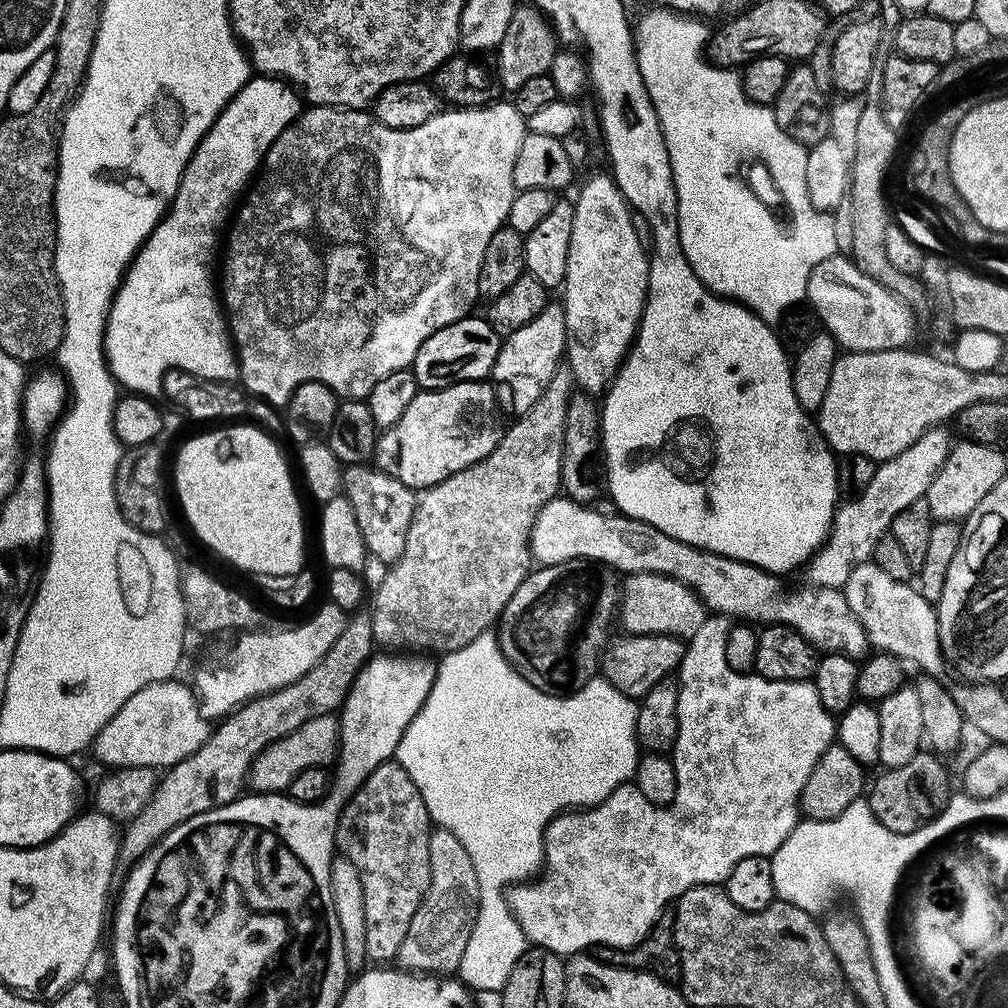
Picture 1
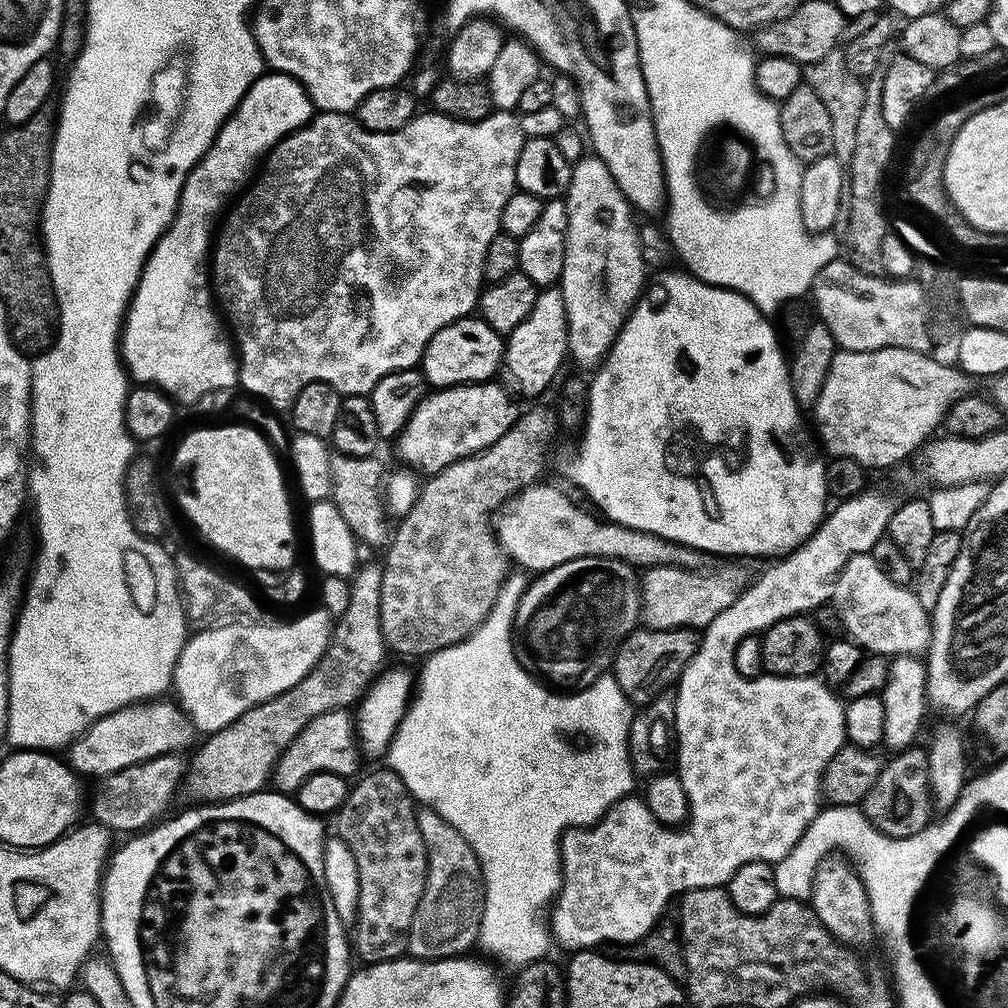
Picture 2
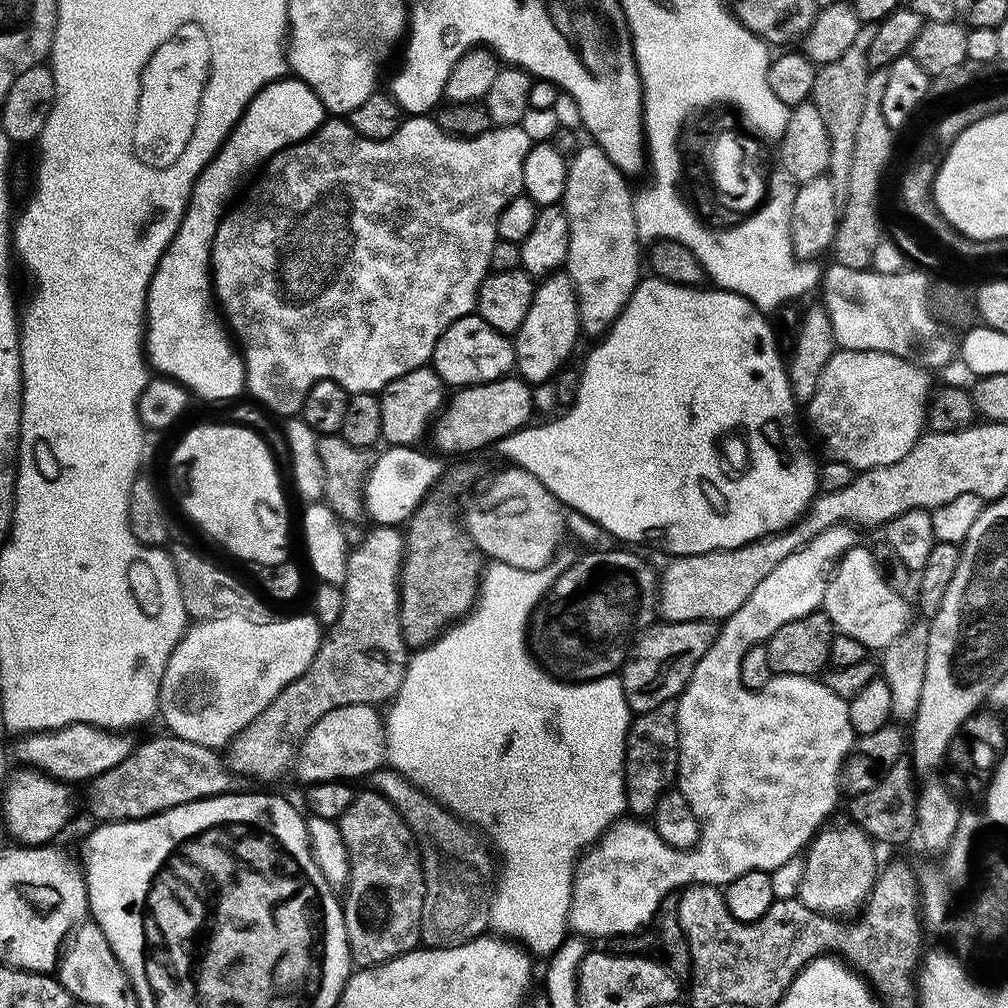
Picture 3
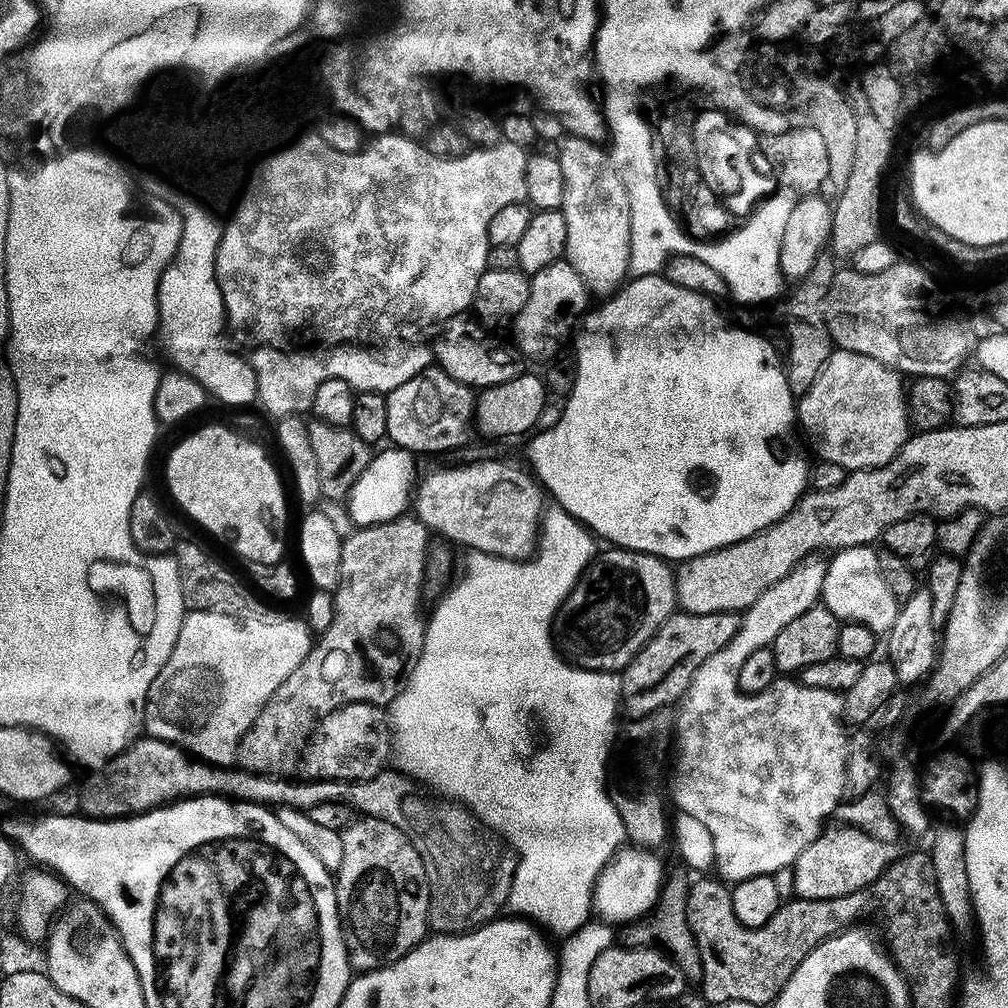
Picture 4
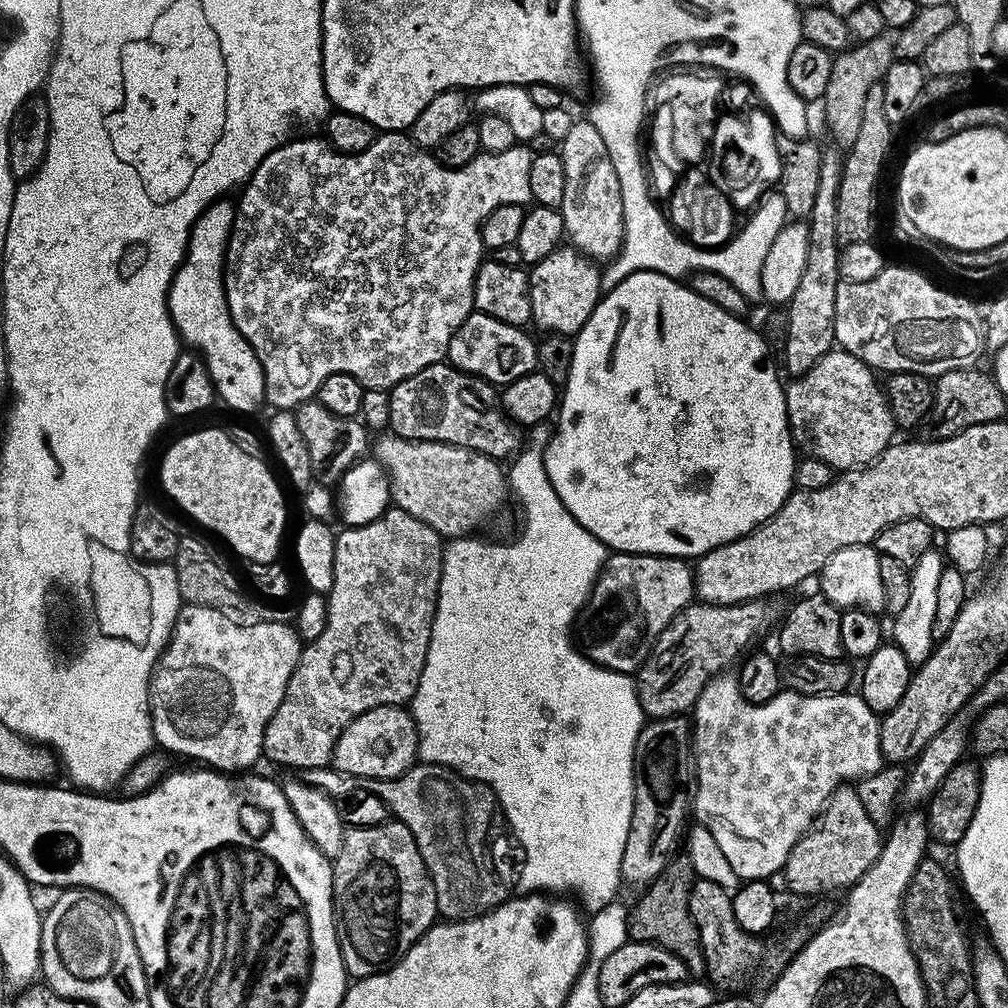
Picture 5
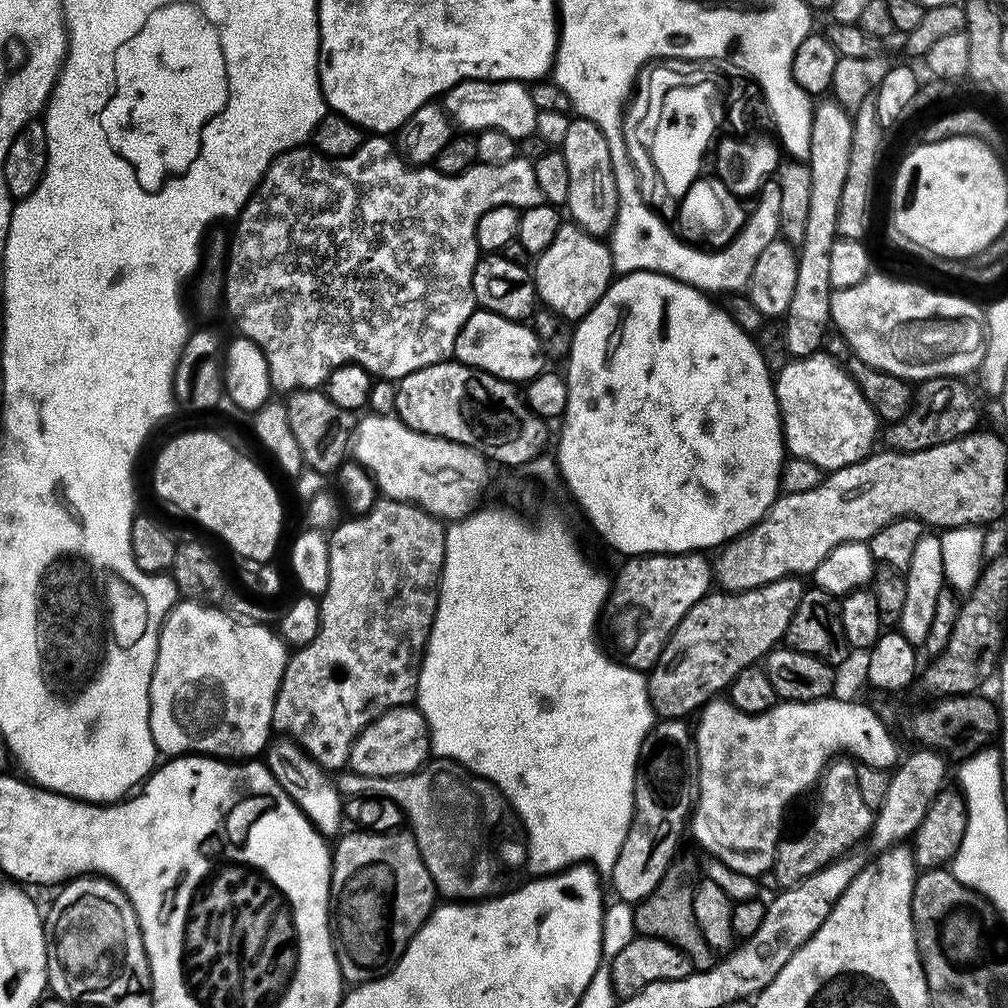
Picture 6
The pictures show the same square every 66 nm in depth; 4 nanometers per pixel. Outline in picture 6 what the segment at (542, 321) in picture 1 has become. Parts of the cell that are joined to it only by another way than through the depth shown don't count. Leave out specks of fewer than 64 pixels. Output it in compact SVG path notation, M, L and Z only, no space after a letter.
M571 222L561 223L558 234L531 265L536 299L549 312L569 322L578 322L600 302L602 294L614 279L612 249L599 236L591 236Z

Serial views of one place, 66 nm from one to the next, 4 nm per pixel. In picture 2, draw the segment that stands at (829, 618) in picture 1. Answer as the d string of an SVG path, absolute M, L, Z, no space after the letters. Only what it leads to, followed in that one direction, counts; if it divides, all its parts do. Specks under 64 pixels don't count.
M537 482L521 488L495 513L495 538L513 565L521 564L529 568L532 574L539 574L554 566L562 566L562 562L570 562L574 558L605 556L624 560L637 570L657 568L663 564L693 570L705 567L705 553L696 548L675 544L661 536L624 528L603 519L595 520L590 513L575 508L571 498L562 489L544 483Z

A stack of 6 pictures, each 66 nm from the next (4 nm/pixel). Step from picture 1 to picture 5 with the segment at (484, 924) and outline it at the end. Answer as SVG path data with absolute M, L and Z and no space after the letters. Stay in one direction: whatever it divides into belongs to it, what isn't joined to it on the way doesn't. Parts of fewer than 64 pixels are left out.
M526 448L511 461L512 469L509 467L506 472L511 495L516 495L517 502L524 507L524 525L521 526L520 533L505 544L472 540L476 538L456 538L444 549L444 565L440 575L440 591L436 594L436 617L432 623L432 637L418 690L410 701L410 711L416 723L416 732L420 736L418 756L421 761L445 764L453 772L459 772L467 779L475 780L478 784L487 784L496 795L499 811L524 851L524 865L521 866L520 872L518 868L519 887L521 884L523 891L528 894L536 894L541 890L548 894L568 894L564 892L573 888L584 899L585 906L589 908L588 912L593 914L615 901L618 896L616 891L619 890L620 884L622 885L622 854L626 850L626 838L630 834L630 822L636 801L636 739L645 726L646 717L636 697L633 677L623 672L611 672L610 669L602 668L588 659L574 643L573 633L572 636L568 633L571 628L573 631L578 613L587 605L592 586L610 552L603 542L594 538L594 534L590 534L590 530L586 530L576 521L574 514L566 510L562 498L558 498L544 470L544 448Z

